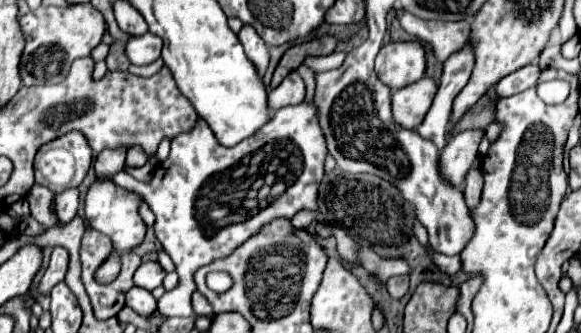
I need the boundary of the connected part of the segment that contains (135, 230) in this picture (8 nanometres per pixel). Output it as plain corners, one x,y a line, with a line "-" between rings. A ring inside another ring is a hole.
95,181
85,195
85,221
89,223
91,229
105,233
113,241
113,253
105,261
105,265
101,265
97,271
99,281
113,281
121,269
121,254
133,249
135,245
139,245
145,237
145,223
137,213
139,199
141,199
139,193
131,193
123,187
117,187
107,181

